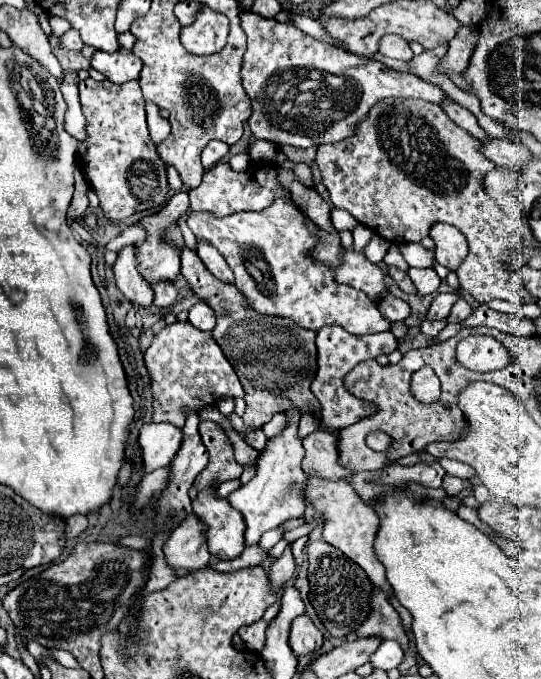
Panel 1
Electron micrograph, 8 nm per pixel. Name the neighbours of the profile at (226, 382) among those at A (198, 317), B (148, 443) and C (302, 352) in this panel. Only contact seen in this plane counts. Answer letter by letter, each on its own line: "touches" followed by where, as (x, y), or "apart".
A: touches (196, 327)
B: touches (168, 422)
C: touches (229, 363)

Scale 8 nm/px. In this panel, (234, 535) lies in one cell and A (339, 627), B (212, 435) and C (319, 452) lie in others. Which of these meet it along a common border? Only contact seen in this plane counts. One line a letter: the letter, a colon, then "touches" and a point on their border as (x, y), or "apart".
A: apart
B: touches (206, 488)
C: apart

